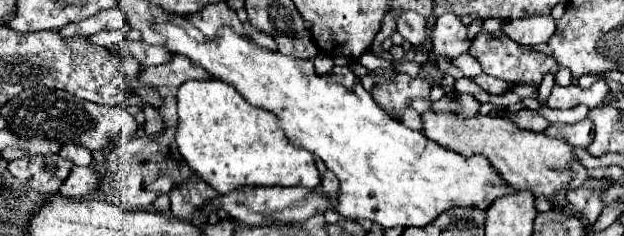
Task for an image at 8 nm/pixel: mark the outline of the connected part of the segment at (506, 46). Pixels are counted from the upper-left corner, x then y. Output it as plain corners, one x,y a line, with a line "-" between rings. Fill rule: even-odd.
480,32
472,41
468,53
480,62
484,74
506,80
510,84
530,84
530,86
538,88
542,78
548,72
554,72
554,74
558,72
558,64
556,64
556,60
552,60
552,56
542,54
542,52
534,52
534,50
522,50
516,42
506,38
502,32
492,32
492,34

